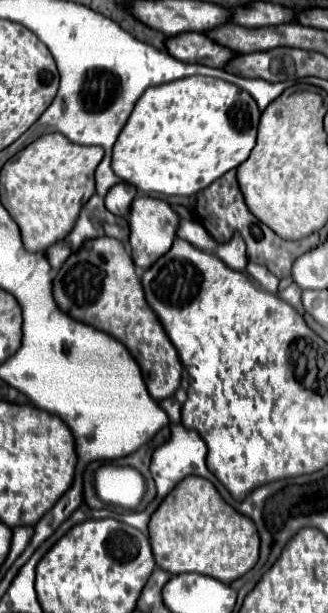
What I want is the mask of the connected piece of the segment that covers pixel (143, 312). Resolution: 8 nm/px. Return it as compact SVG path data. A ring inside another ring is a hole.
M109 236L89 240L79 252L71 254L57 272L53 292L59 308L71 318L103 330L127 346L141 366L151 398L165 400L175 394L183 374L179 354L167 338L157 314L149 308L135 264L123 242Z

